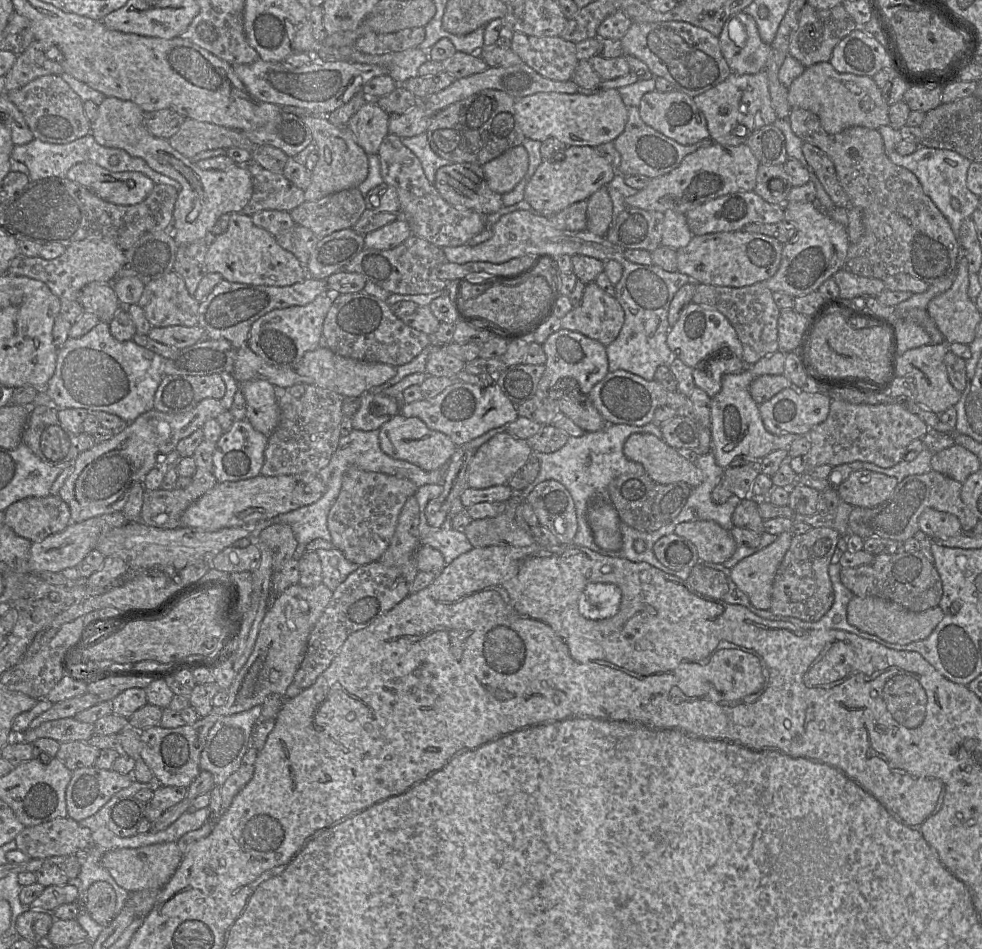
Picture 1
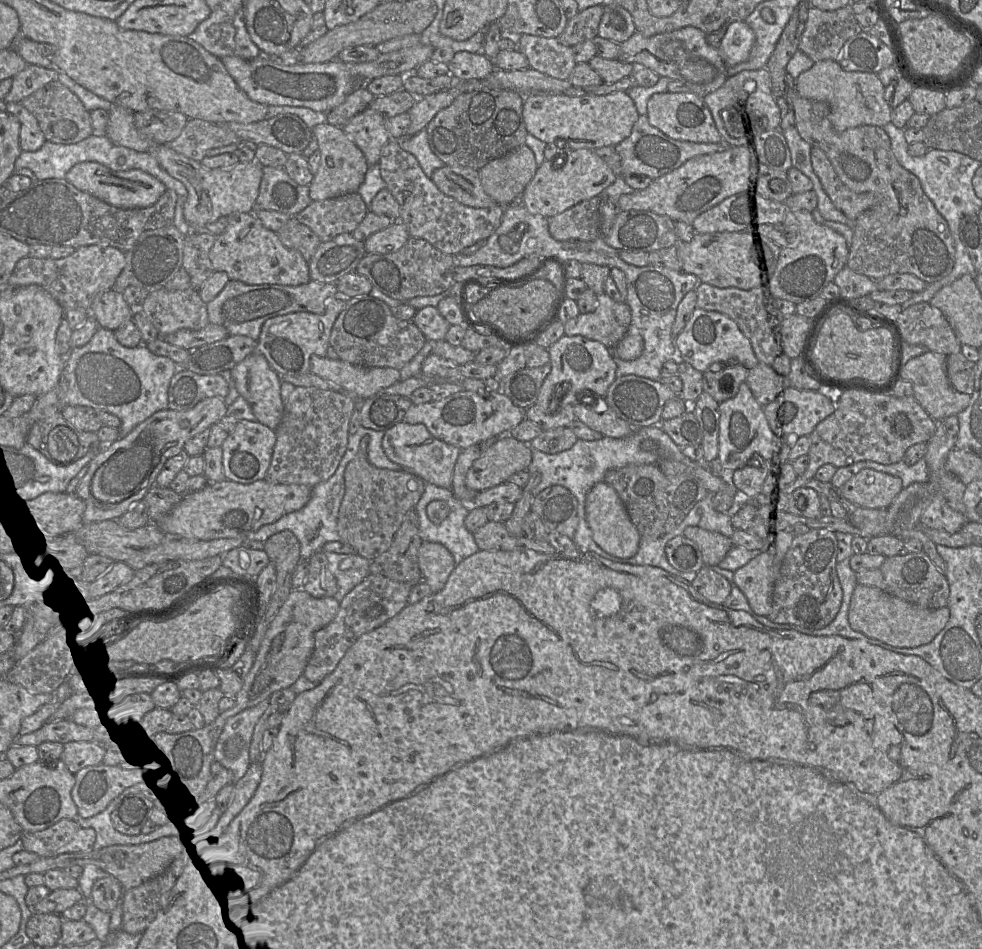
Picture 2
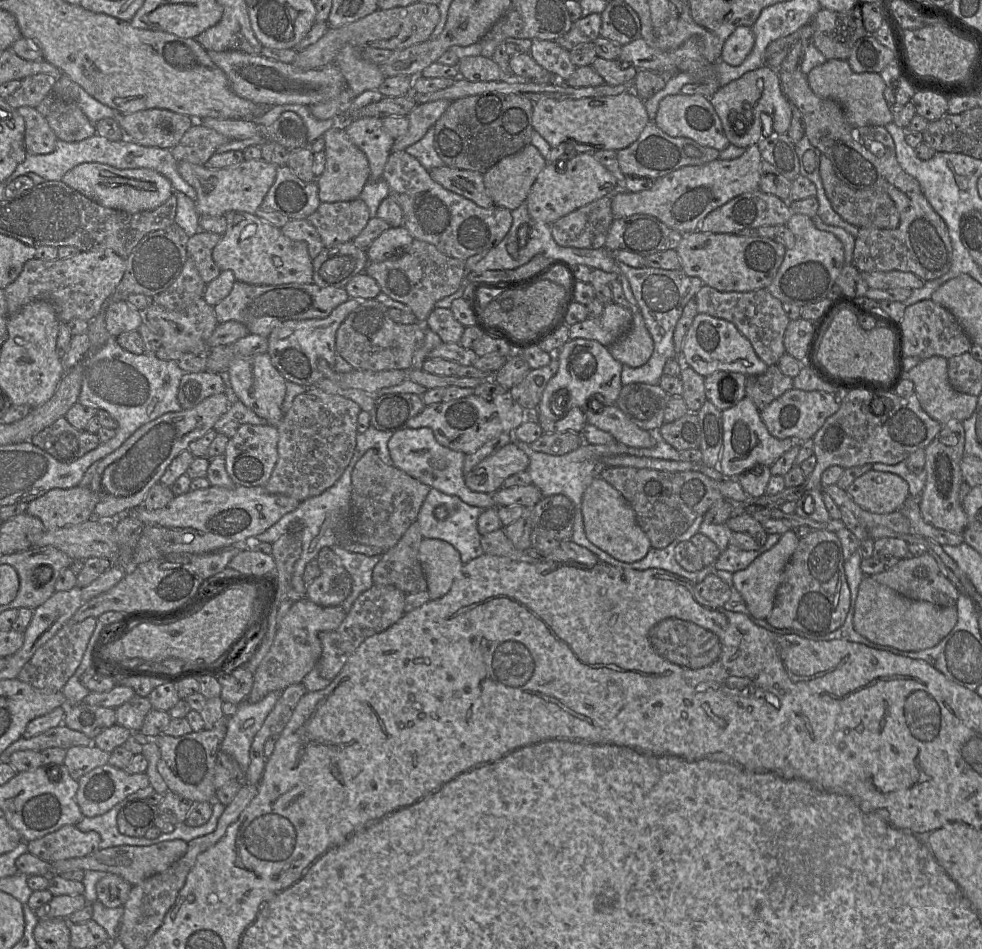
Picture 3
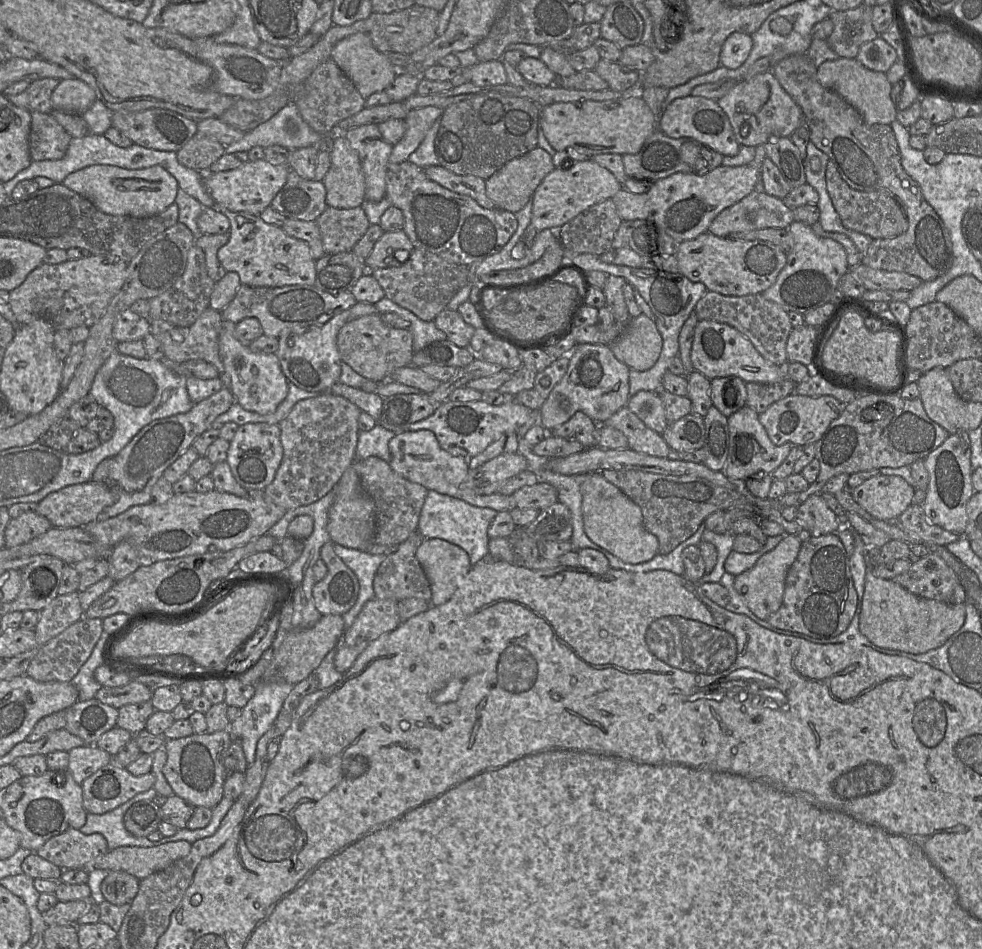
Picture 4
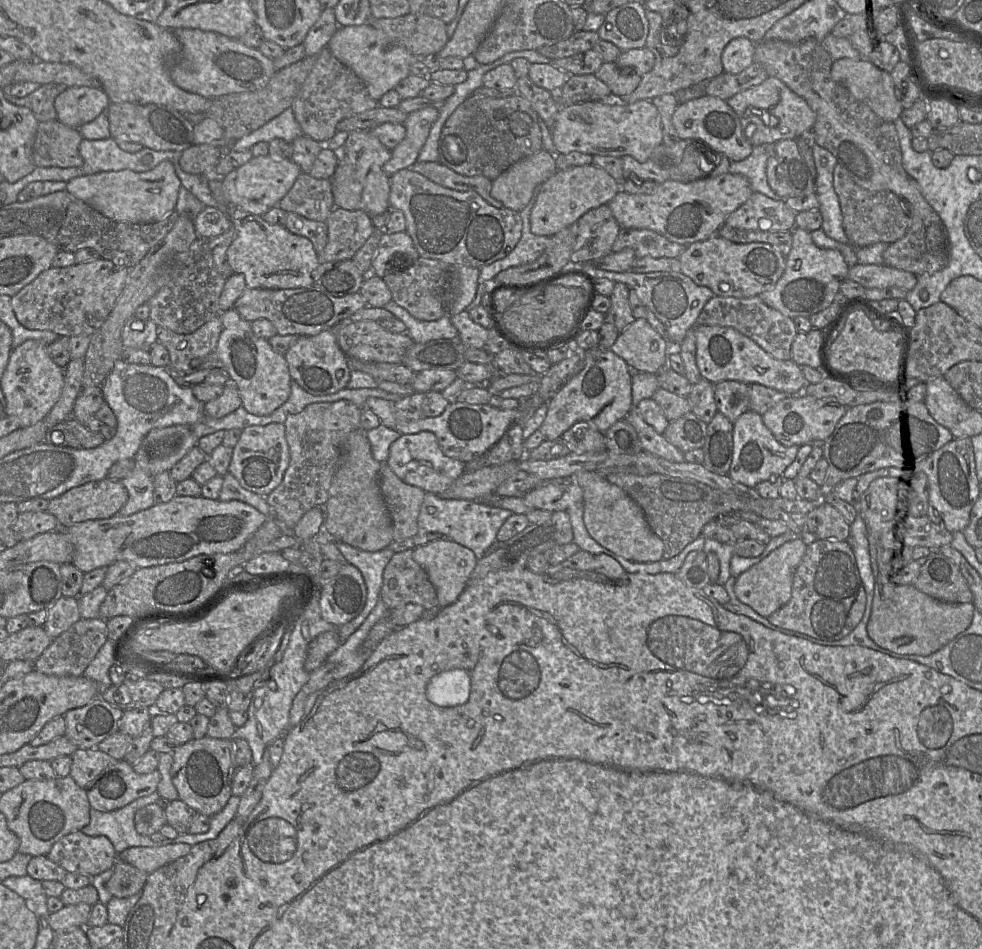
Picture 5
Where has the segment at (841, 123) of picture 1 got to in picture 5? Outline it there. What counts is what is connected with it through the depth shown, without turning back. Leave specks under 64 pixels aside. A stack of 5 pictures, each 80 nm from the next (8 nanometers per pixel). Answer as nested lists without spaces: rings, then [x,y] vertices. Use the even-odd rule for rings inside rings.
[[[865,59],[834,60],[831,78],[868,105],[882,120],[894,122],[904,110],[895,96],[895,84],[890,73]]]

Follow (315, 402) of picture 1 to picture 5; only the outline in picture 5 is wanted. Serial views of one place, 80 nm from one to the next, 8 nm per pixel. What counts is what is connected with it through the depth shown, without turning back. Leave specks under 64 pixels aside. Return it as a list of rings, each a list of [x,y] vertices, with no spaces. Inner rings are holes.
[[[338,400],[309,404],[301,412],[286,419],[285,437],[289,446],[290,463],[282,482],[265,497],[275,512],[275,518],[286,531],[291,531],[311,508],[324,506],[327,502],[342,444],[350,432],[360,428],[361,412],[361,407],[347,400]]]

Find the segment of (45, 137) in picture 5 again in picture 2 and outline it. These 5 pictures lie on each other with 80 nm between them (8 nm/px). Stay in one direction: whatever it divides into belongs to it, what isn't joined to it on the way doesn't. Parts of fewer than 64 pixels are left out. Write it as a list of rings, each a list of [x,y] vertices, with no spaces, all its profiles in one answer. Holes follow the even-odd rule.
[[[4,102],[4,105],[6,110],[17,117],[20,122],[20,147],[22,151],[39,150],[46,139],[37,119],[21,103]]]

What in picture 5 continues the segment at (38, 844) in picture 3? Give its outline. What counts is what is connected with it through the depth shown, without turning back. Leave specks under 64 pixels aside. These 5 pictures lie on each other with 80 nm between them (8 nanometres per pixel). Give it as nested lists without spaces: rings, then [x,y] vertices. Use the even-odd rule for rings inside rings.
[[[82,831],[60,838],[46,856],[68,873],[89,877],[112,870],[118,860],[116,850],[106,836],[87,836]]]

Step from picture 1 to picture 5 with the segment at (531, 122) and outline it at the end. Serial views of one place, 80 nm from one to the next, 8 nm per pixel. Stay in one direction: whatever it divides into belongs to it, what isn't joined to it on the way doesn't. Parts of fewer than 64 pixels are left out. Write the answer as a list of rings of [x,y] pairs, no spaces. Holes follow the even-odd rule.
[[[614,96],[607,102],[589,101],[562,105],[554,126],[549,130],[555,149],[560,154],[581,152],[592,156],[631,156],[639,162],[647,161],[653,150],[664,141],[661,117],[651,100],[639,100],[634,103],[616,102]]]

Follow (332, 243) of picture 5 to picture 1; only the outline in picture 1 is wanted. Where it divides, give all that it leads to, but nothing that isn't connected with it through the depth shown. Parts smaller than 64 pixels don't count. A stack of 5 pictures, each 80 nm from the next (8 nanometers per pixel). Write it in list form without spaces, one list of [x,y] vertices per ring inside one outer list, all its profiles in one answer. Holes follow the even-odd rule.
[[[358,188],[327,195],[316,201],[304,201],[289,212],[295,224],[310,229],[319,239],[333,232],[353,228],[366,203]]]

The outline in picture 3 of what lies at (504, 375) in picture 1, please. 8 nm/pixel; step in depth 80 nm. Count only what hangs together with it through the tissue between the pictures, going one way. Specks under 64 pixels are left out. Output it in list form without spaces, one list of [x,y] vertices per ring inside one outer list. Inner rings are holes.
[[[557,353],[550,355],[551,361],[547,366],[538,369],[531,369],[519,384],[508,390],[511,398],[529,413],[533,413],[537,410],[547,382],[557,373],[559,369]]]

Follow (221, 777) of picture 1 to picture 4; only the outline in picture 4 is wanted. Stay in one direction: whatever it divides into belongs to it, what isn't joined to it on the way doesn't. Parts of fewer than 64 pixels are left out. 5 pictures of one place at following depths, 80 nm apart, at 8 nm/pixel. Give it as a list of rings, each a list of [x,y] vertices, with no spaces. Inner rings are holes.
[[[261,681],[241,715],[230,723],[232,742],[242,746],[248,766],[255,761],[258,740],[271,728],[292,689],[293,685],[285,682]]]

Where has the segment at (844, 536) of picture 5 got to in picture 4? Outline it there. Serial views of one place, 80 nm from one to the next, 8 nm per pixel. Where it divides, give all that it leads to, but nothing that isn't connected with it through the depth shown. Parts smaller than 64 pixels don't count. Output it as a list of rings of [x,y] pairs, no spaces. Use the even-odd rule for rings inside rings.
[[[814,494],[798,507],[797,519],[798,523],[803,526],[804,530],[809,531],[812,537],[825,534],[837,533],[840,529],[840,521],[836,514],[827,506],[821,494]]]

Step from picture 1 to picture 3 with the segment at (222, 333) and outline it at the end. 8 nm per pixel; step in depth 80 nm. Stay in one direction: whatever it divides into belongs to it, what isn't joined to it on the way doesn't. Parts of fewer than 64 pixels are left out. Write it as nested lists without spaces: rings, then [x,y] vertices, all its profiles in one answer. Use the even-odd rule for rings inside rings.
[[[236,281],[231,292],[213,306],[219,324],[235,321],[244,324],[250,334],[267,338],[280,323],[290,320],[322,319],[350,298],[345,288],[312,284],[251,285]]]

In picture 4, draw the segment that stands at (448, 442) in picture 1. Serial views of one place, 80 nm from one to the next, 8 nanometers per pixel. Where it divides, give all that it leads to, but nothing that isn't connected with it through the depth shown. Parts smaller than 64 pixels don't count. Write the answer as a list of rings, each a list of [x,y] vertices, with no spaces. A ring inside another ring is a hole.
[[[431,430],[404,431],[397,433],[389,442],[391,461],[389,465],[405,479],[434,490],[440,494],[461,499],[473,506],[491,508],[497,512],[511,511],[516,508],[511,496],[499,493],[478,495],[466,486],[469,472],[468,460],[462,456],[453,456],[439,444],[435,433]]]

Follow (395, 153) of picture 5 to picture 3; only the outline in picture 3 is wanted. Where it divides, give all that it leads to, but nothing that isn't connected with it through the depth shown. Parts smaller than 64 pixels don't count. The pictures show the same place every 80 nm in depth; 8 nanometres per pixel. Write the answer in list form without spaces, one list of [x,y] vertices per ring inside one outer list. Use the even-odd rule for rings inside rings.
[[[440,99],[433,102],[417,104],[408,114],[407,132],[395,139],[392,151],[405,151],[407,147],[418,142],[433,127],[452,101]]]

